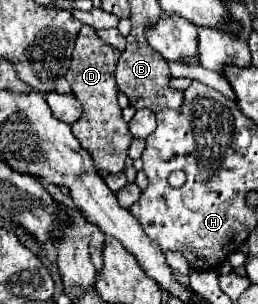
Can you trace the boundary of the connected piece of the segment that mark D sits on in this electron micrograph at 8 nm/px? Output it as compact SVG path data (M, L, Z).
M84 25L76 37L76 45L72 51L72 63L68 73L64 75L72 87L72 95L82 103L84 113L78 123L72 123L72 133L80 141L80 145L92 155L94 167L98 171L108 173L120 173L124 169L124 159L128 155L130 147L130 131L128 125L122 121L122 109L116 103L116 63L118 63L120 51L102 43L98 39L96 31L90 25Z

